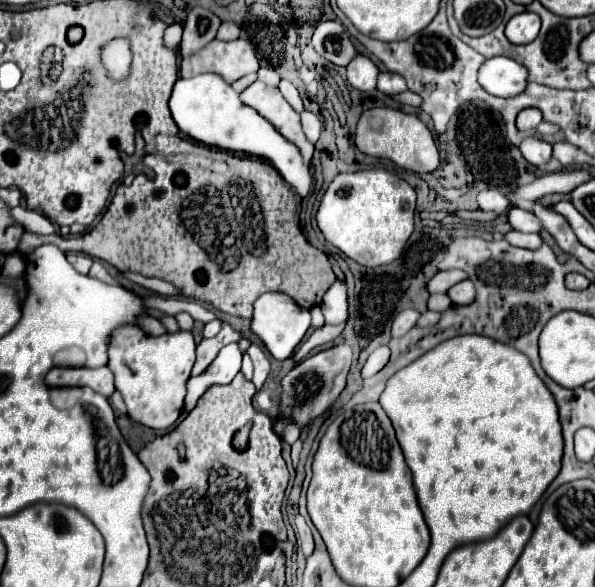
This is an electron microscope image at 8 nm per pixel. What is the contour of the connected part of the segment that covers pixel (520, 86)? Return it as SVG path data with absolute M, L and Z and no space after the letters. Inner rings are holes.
M493 57L479 69L479 85L497 97L517 97L527 89L527 69L509 57Z

